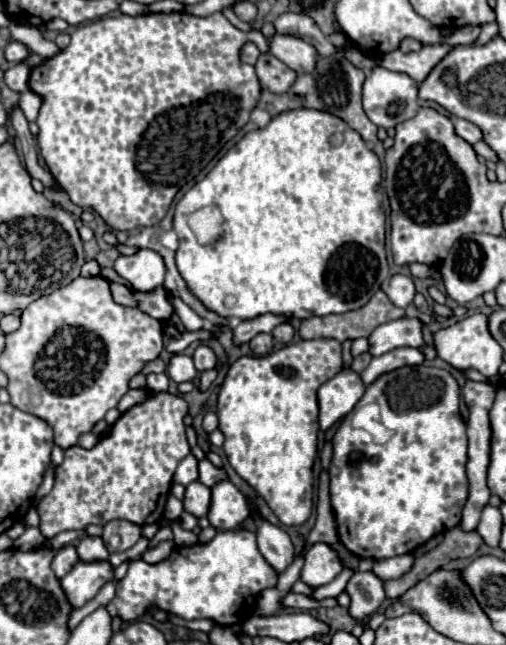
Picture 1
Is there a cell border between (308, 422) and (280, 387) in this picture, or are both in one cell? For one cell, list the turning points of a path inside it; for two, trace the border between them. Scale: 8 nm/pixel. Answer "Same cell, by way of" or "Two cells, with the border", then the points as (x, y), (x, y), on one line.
Same cell, by way of (298, 399)

